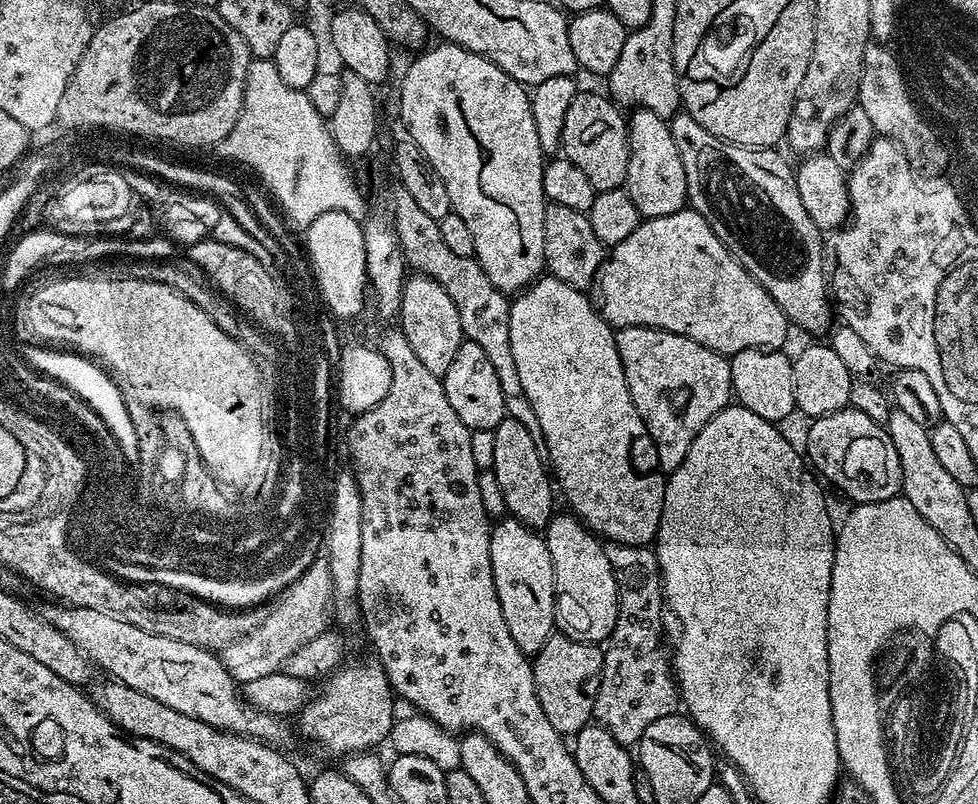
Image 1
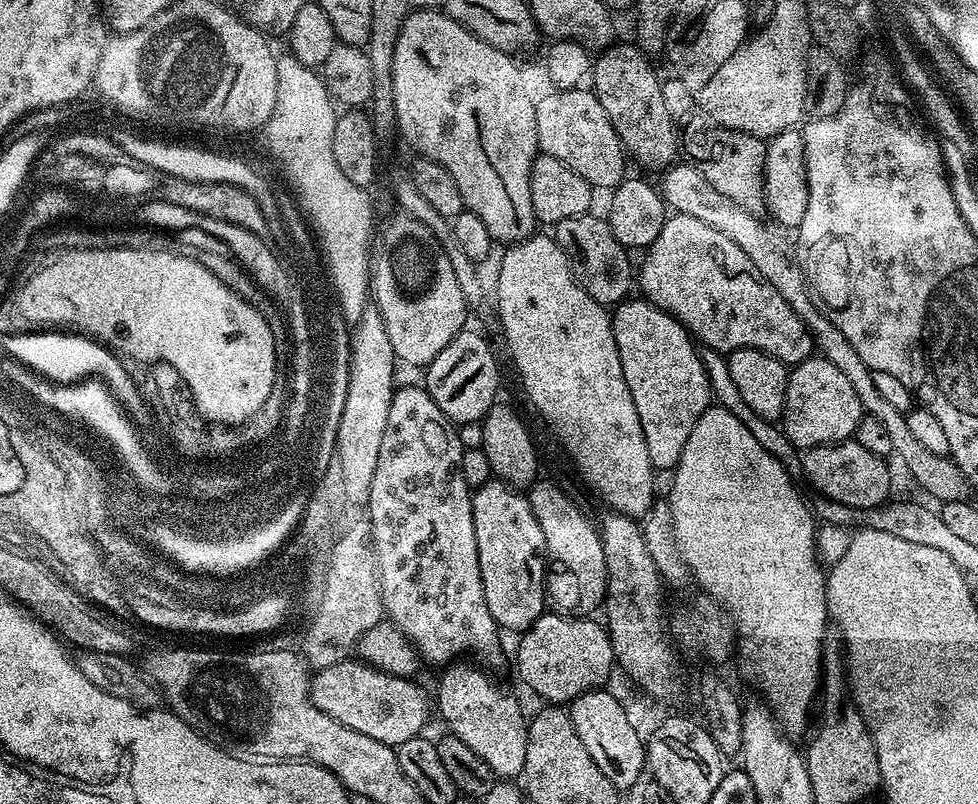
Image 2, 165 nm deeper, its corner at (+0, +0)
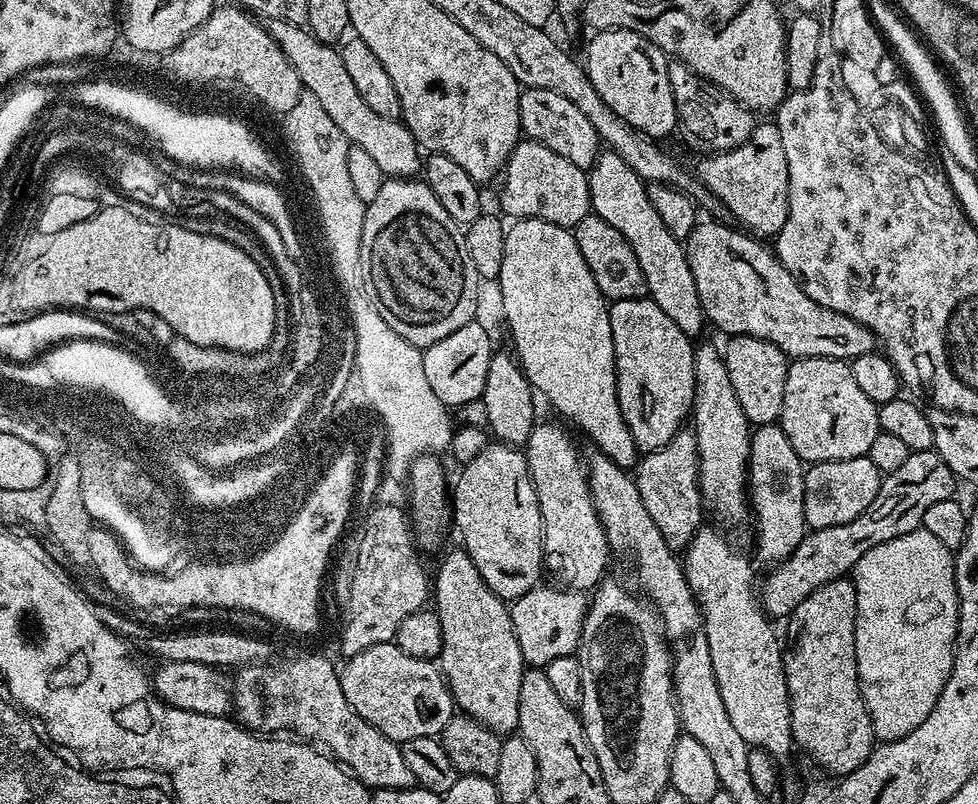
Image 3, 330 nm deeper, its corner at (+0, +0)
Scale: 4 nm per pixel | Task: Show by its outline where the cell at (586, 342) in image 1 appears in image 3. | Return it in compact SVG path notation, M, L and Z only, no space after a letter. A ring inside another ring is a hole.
M516 220L513 225L513 228L511 225L506 231L506 254L502 258L498 285L500 284L500 304L504 307L505 318L508 319L508 332L512 335L513 346L516 347L514 355L524 369L524 376L541 397L544 395L566 419L573 420L592 439L591 443L599 448L602 454L609 456L622 469L635 469L638 463L638 449L634 442L634 434L630 434L630 426L626 426L626 418L622 416L622 406L618 406L616 359L614 358L614 338L610 334L609 301L598 290L598 282L594 282L594 274L590 274L590 266L586 266L586 258L582 258L582 250L578 250L576 237L569 229L554 226L545 220Z

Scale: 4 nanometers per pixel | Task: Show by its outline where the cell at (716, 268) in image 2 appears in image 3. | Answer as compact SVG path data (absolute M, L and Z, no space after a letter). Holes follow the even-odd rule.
M700 222L684 244L690 274L694 274L694 286L698 286L698 298L711 327L713 324L721 328L729 337L762 338L778 346L785 356L801 360L834 358L851 362L855 356L877 351L876 335L865 324L814 302L798 286L790 270L782 266L775 251L764 245L767 243L747 231L739 231L724 224Z

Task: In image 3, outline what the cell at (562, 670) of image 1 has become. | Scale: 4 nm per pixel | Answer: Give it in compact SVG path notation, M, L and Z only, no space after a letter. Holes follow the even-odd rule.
M537 586L511 601L510 611L518 650L522 650L525 665L544 668L554 658L566 658L579 649L584 615L589 597L582 592L570 592L559 586Z

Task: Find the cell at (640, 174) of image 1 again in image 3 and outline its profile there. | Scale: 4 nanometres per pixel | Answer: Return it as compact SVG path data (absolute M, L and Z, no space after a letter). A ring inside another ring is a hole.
M606 30L595 33L591 38L586 71L602 102L606 102L606 106L610 106L622 122L634 126L643 136L651 136L657 142L663 141L663 136L670 135L672 131L675 133L678 117L668 73L670 60L663 50L630 30Z

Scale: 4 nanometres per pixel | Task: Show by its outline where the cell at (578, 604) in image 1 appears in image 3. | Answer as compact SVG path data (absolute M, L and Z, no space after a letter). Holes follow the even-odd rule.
M537 423L526 445L528 469L532 475L532 485L538 494L538 506L544 519L544 566L547 575L552 575L553 585L566 588L570 592L587 593L595 589L605 579L610 549L600 516L592 505L592 495L588 489L588 474L582 452L576 449L572 436L556 424Z

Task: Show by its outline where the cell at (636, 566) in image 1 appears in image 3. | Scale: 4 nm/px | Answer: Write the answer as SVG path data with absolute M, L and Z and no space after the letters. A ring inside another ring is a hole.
M935 450L911 453L903 466L887 473L881 479L880 489L874 502L870 502L870 506L866 506L866 510L862 510L862 514L858 514L858 518L854 518L854 522L842 522L842 526L813 528L804 535L802 542L798 542L798 546L788 555L787 560L779 561L773 567L776 569L765 578L764 585L761 588L759 585L760 607L772 618L777 618L776 616L791 617L798 602L802 602L810 594L814 594L814 590L818 590L818 586L826 586L826 582L834 582L847 577L855 568L858 558L862 558L862 554L866 554L866 550L874 550L874 546L882 546L882 542L902 538L902 534L910 534L914 529L921 527L926 509L934 506L934 502L946 502L953 499L957 495L956 487L958 487L956 476L950 470L950 466L946 466L946 462L942 462L942 458Z

